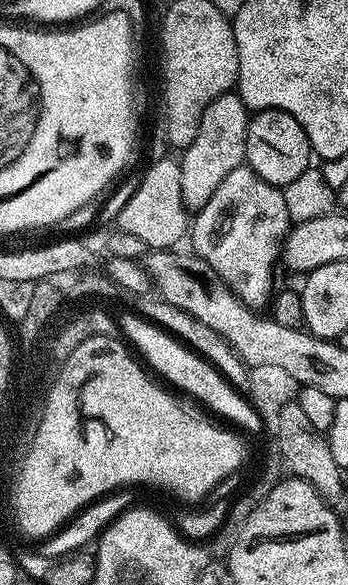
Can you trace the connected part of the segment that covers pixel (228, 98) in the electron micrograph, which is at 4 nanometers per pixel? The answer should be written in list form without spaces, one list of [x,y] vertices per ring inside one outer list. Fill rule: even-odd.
[[[230,93],[215,97],[201,118],[199,133],[195,133],[195,141],[180,152],[181,180],[183,181],[183,199],[186,208],[199,209],[211,201],[211,193],[223,185],[227,173],[245,163],[245,146],[247,145],[247,129],[251,118],[250,108],[246,107],[240,94]]]

